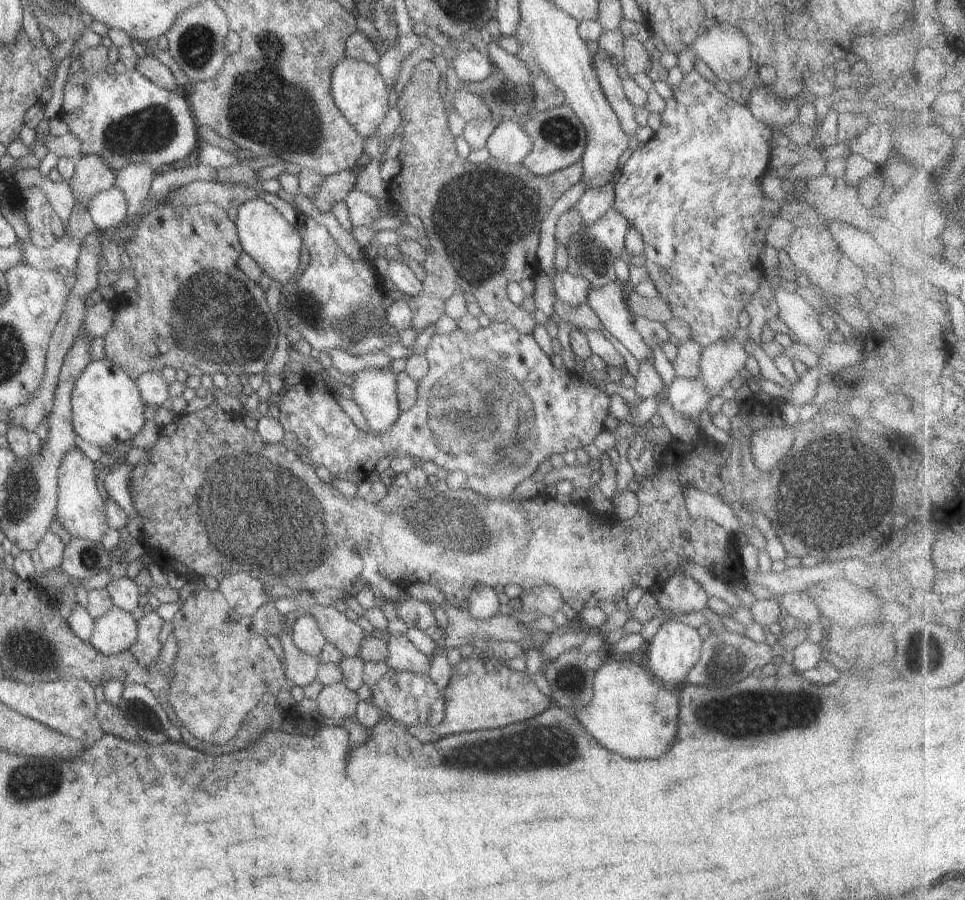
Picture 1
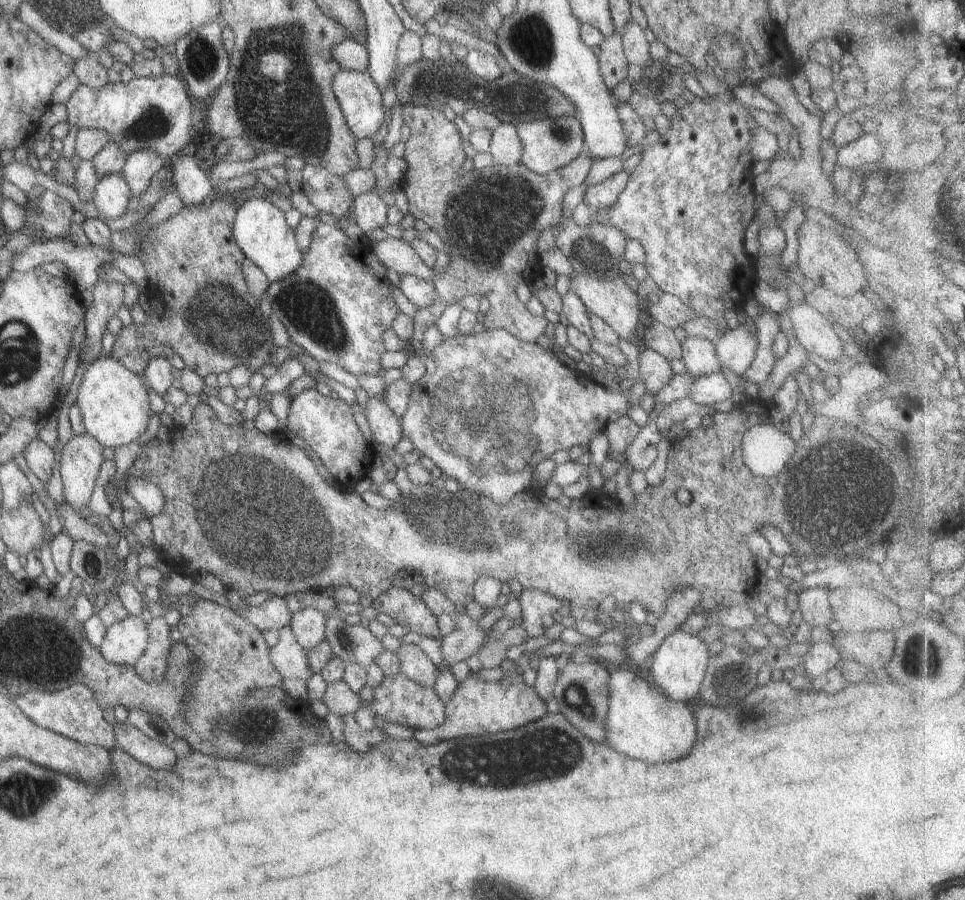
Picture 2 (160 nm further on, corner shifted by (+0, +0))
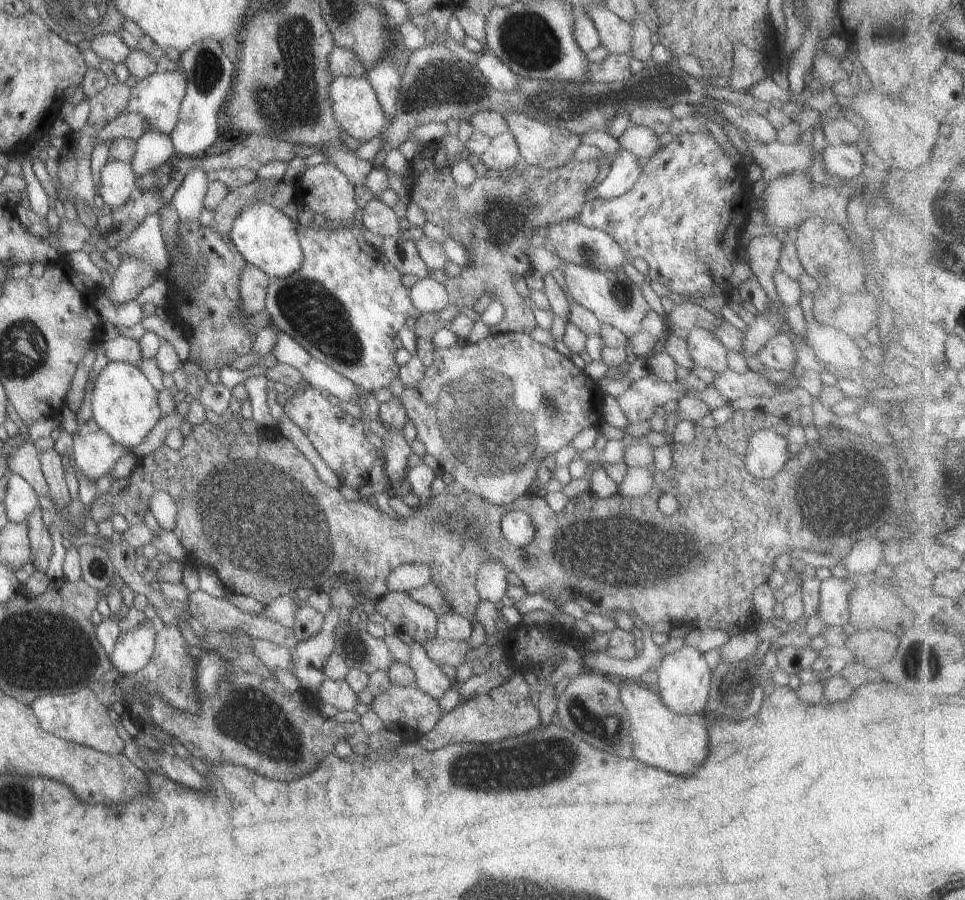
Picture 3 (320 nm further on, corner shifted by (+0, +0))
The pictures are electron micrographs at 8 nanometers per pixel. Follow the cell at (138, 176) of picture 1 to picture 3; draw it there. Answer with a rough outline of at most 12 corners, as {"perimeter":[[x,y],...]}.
{"perimeter":[[147,129],[129,164],[136,178],[175,154],[169,135]]}

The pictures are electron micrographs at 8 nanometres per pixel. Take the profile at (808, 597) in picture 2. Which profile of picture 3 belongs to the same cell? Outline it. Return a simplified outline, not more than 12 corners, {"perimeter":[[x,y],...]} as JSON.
{"perimeter":[[820,580],[815,616],[827,625],[848,622],[849,582]]}

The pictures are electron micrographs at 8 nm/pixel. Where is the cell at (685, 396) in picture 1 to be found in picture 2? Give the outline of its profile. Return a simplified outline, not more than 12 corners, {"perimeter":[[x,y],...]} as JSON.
{"perimeter":[[721,372],[695,377],[686,396],[709,407],[738,397]]}

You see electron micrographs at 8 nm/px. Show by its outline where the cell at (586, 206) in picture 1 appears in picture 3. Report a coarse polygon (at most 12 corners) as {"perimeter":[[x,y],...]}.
{"perimeter":[[625,149],[612,156],[607,176],[593,188],[595,199],[627,192],[641,169]]}

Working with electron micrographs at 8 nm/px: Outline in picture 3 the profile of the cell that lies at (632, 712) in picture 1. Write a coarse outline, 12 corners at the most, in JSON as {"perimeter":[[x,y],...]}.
{"perimeter":[[623,681],[635,760],[679,776],[708,754],[705,714],[678,715]]}

